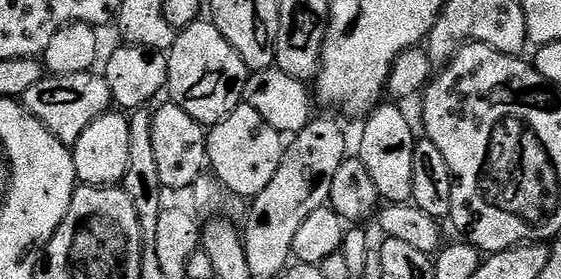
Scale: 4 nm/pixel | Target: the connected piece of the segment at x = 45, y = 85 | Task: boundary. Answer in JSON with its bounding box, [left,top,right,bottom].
[21,70,113,146]

